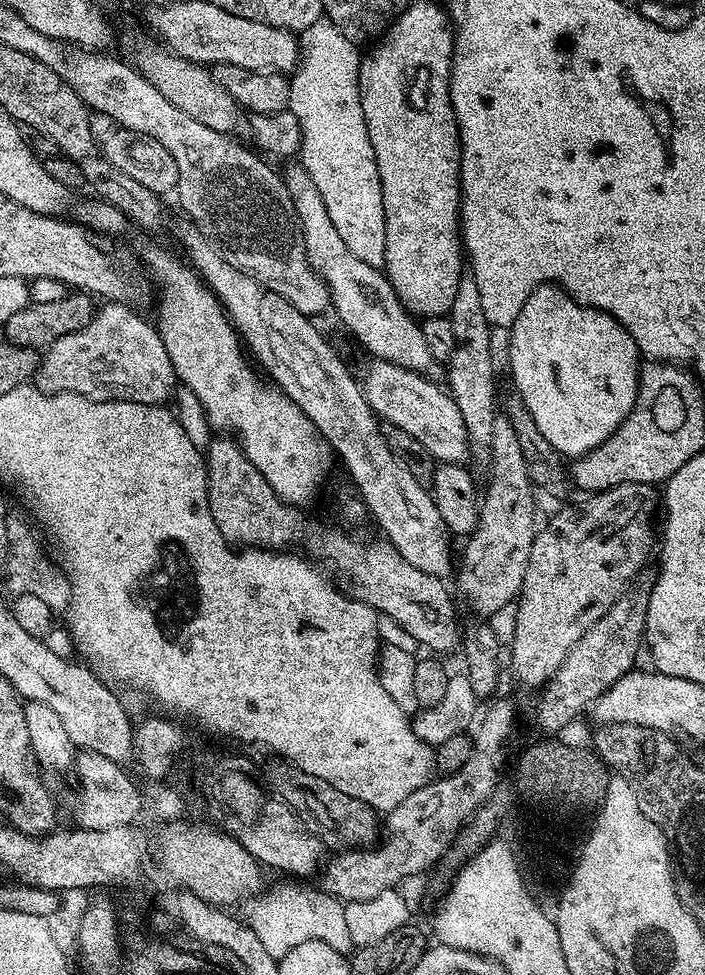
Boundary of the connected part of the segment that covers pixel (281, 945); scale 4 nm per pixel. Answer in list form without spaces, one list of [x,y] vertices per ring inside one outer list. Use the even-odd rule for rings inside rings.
[[[284,884],[273,892],[263,891],[248,906],[247,925],[258,934],[258,939],[263,943],[267,953],[275,958],[282,957],[290,950],[294,950],[294,946],[302,946],[302,942],[311,940],[326,942],[326,946],[345,954],[353,951],[350,929],[346,927],[344,904],[329,892],[323,890],[315,892],[312,888]]]

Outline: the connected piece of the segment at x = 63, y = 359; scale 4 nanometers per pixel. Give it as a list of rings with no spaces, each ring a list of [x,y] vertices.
[[[108,302],[104,309],[93,315],[92,321],[82,330],[74,334],[66,334],[58,338],[53,344],[43,349],[39,357],[35,387],[46,393],[73,392],[79,396],[85,396],[98,402],[107,400],[125,400],[126,402],[138,402],[139,404],[167,405],[172,391],[178,388],[176,371],[170,362],[170,354],[166,354],[166,346],[162,342],[155,323],[143,320],[132,308],[127,308],[124,302]]]

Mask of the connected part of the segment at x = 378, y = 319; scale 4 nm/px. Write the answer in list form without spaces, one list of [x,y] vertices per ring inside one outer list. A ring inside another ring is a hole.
[[[292,163],[288,169],[283,169],[282,179],[293,197],[304,199],[302,231],[309,250],[308,260],[332,291],[331,307],[334,312],[336,308],[337,318],[356,335],[357,342],[369,352],[369,357],[411,368],[421,374],[432,374],[436,360],[423,330],[416,325],[419,323],[400,303],[387,275],[379,268],[366,266],[362,258],[354,258],[354,254],[350,254],[346,242],[342,242],[338,230],[334,230],[326,202],[322,202],[322,194],[318,194],[318,186],[314,186],[314,178],[310,178],[303,164]]]

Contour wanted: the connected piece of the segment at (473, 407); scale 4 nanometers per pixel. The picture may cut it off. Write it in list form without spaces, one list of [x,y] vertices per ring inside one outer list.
[[[470,272],[463,273],[458,284],[458,293],[454,296],[454,306],[448,315],[450,330],[455,340],[454,348],[448,364],[448,384],[446,383],[449,395],[462,413],[462,420],[466,423],[469,443],[480,446],[484,450],[488,447],[490,433],[493,430],[493,418],[496,415],[494,402],[496,400],[496,382],[494,380],[494,362],[492,360],[492,327],[482,310],[482,298],[478,291],[478,284]]]

